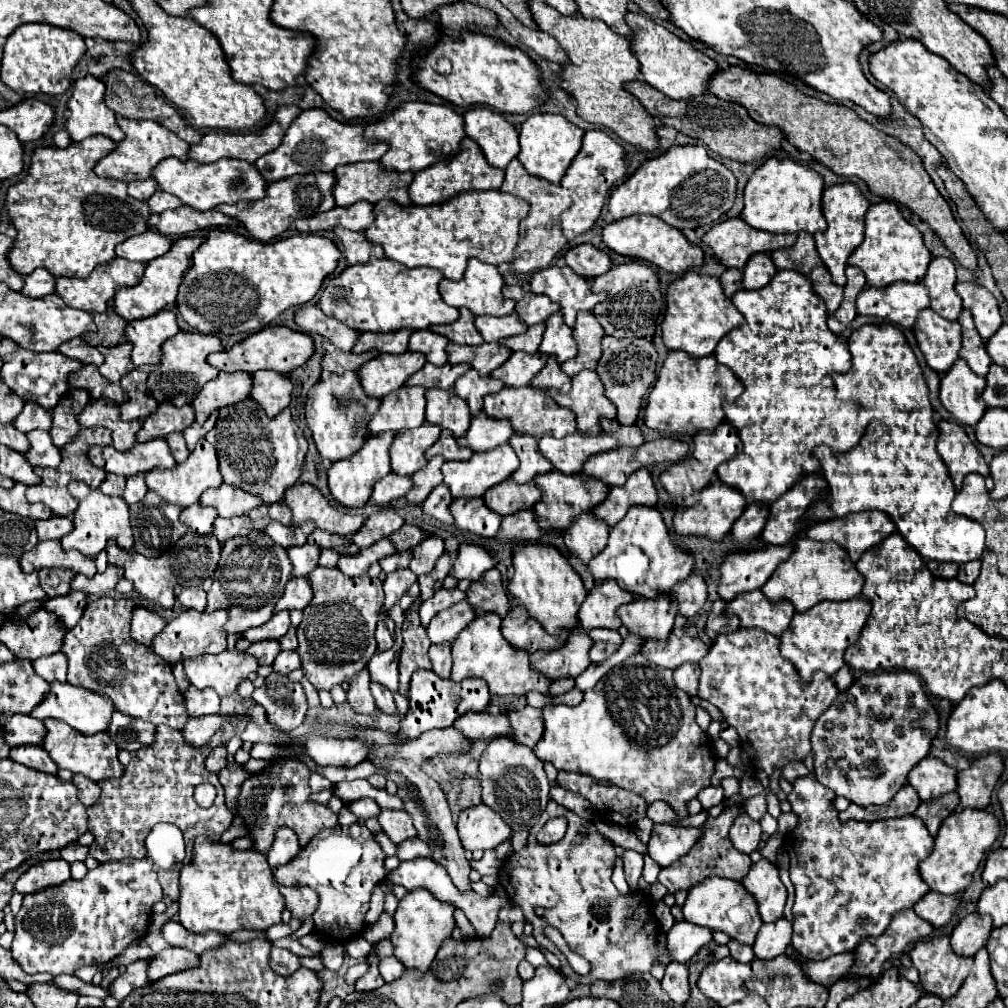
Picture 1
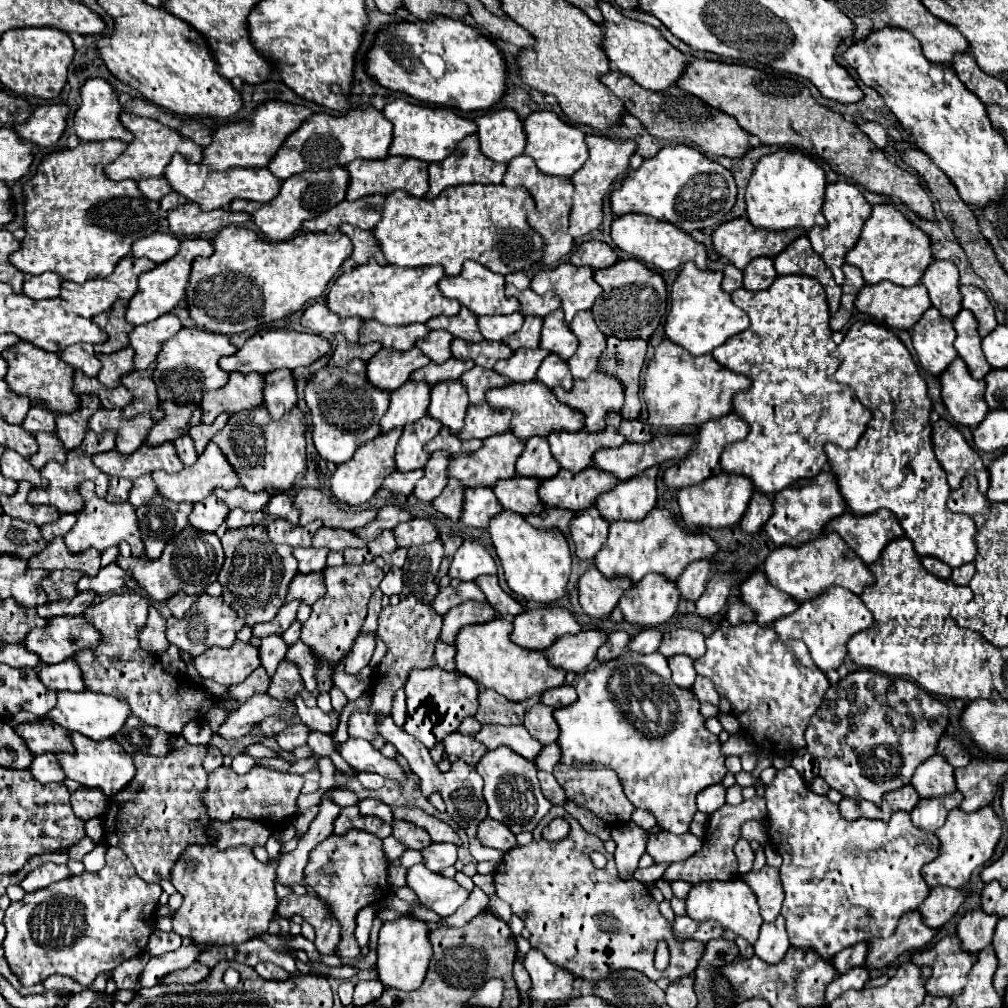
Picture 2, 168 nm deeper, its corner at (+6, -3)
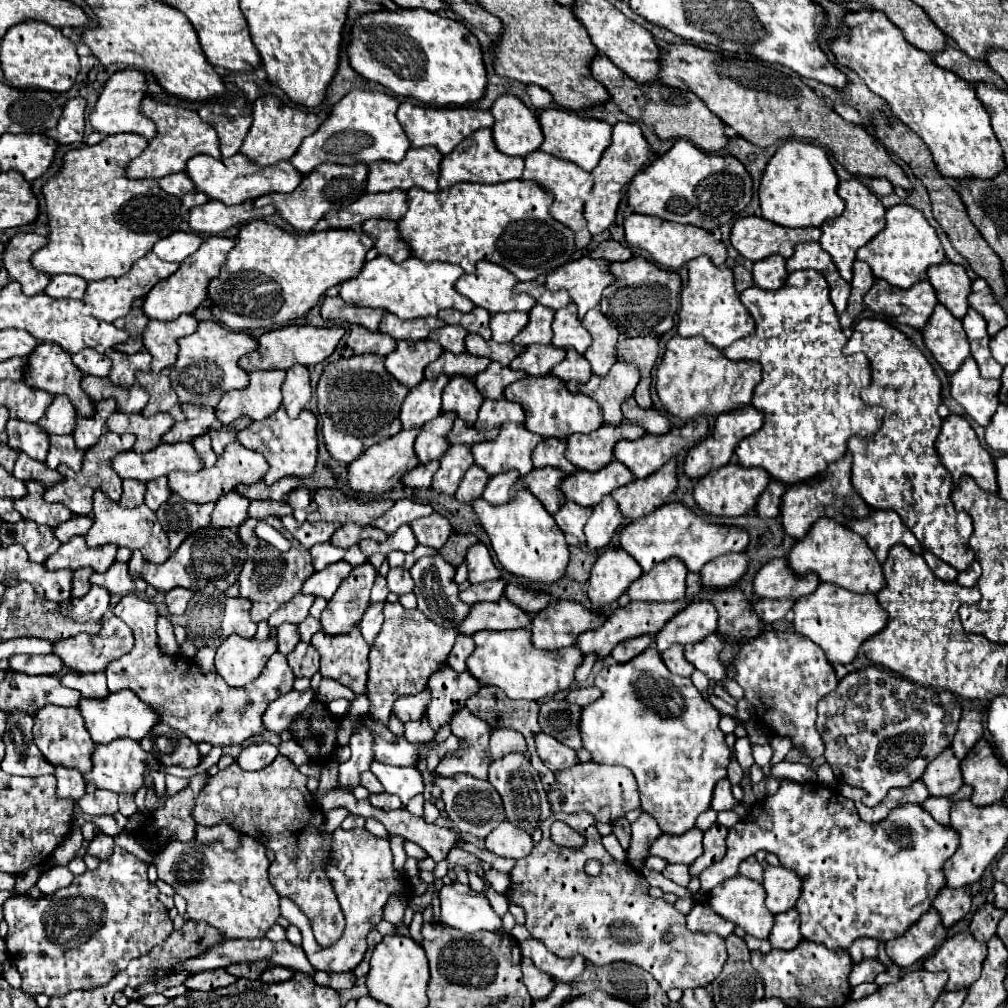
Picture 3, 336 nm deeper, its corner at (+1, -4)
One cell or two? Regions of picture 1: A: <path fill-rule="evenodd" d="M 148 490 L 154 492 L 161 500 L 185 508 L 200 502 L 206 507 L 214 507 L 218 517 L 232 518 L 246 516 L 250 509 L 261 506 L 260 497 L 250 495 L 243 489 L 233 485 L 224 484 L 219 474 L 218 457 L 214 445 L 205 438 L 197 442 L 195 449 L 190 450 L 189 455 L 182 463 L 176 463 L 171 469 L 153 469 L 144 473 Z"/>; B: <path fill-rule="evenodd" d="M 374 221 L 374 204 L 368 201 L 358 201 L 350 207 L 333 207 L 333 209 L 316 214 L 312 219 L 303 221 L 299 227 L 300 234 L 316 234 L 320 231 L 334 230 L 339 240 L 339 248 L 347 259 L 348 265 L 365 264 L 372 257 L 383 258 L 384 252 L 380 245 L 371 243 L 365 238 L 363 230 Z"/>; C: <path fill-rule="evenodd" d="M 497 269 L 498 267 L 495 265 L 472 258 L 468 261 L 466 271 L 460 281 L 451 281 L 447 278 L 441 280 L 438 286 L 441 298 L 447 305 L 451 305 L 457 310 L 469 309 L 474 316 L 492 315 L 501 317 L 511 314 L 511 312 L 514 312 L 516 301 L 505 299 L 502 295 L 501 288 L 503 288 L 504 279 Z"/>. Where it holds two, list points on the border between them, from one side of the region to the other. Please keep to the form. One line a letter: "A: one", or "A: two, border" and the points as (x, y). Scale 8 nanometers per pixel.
A: two, border (223, 484), (209, 487), (200, 496), (200, 501)
B: two, border (334, 229), (337, 225), (361, 232)
C: one

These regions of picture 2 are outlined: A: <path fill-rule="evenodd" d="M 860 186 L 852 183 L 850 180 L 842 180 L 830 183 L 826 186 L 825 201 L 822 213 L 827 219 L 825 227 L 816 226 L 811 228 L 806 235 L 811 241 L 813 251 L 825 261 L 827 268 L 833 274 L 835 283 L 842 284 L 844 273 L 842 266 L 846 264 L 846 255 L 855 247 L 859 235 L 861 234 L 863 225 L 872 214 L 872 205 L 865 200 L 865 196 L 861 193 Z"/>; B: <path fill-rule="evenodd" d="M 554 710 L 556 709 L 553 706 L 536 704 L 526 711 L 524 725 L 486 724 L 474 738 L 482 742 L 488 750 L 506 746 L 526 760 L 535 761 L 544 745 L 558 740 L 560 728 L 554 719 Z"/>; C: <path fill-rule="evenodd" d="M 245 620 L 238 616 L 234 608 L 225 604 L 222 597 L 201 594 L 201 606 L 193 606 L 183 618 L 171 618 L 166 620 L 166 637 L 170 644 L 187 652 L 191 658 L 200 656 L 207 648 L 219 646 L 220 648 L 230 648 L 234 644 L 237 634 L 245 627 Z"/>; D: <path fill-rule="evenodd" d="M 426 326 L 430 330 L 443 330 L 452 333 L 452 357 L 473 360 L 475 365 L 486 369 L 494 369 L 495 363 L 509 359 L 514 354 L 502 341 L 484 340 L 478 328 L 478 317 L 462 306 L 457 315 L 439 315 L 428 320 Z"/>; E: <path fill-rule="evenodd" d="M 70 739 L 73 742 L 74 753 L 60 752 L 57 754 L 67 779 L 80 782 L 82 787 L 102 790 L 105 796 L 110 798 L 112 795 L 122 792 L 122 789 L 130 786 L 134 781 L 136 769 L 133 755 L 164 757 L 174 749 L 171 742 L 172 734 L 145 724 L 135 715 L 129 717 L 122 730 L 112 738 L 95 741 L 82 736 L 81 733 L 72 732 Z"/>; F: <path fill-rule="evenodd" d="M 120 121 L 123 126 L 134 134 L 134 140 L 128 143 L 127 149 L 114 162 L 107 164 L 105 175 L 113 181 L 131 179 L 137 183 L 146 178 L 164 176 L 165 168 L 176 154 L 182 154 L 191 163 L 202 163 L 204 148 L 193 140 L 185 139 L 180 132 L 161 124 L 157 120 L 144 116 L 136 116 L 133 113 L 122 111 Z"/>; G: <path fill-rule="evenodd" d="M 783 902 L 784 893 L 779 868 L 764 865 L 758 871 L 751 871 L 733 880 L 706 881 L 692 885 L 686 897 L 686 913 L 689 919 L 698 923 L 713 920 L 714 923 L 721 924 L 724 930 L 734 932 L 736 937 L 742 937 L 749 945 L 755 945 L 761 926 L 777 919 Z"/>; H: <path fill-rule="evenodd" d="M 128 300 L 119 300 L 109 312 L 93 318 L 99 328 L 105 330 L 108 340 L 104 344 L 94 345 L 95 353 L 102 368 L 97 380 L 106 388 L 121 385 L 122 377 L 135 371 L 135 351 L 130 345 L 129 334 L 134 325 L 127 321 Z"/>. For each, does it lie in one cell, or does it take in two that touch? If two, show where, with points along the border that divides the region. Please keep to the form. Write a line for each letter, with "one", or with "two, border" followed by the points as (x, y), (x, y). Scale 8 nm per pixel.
A: one
B: two, border (524, 725), (527, 731), (543, 745)
C: one
D: two, border (454, 338), (459, 337), (470, 342), (483, 340)
E: two, border (112, 738), (122, 747), (132, 755)
F: one
G: two, border (742, 877), (756, 897), (757, 906), (764, 922)
H: two, border (129, 345), (116, 351), (109, 353), (101, 352), (97, 355)

